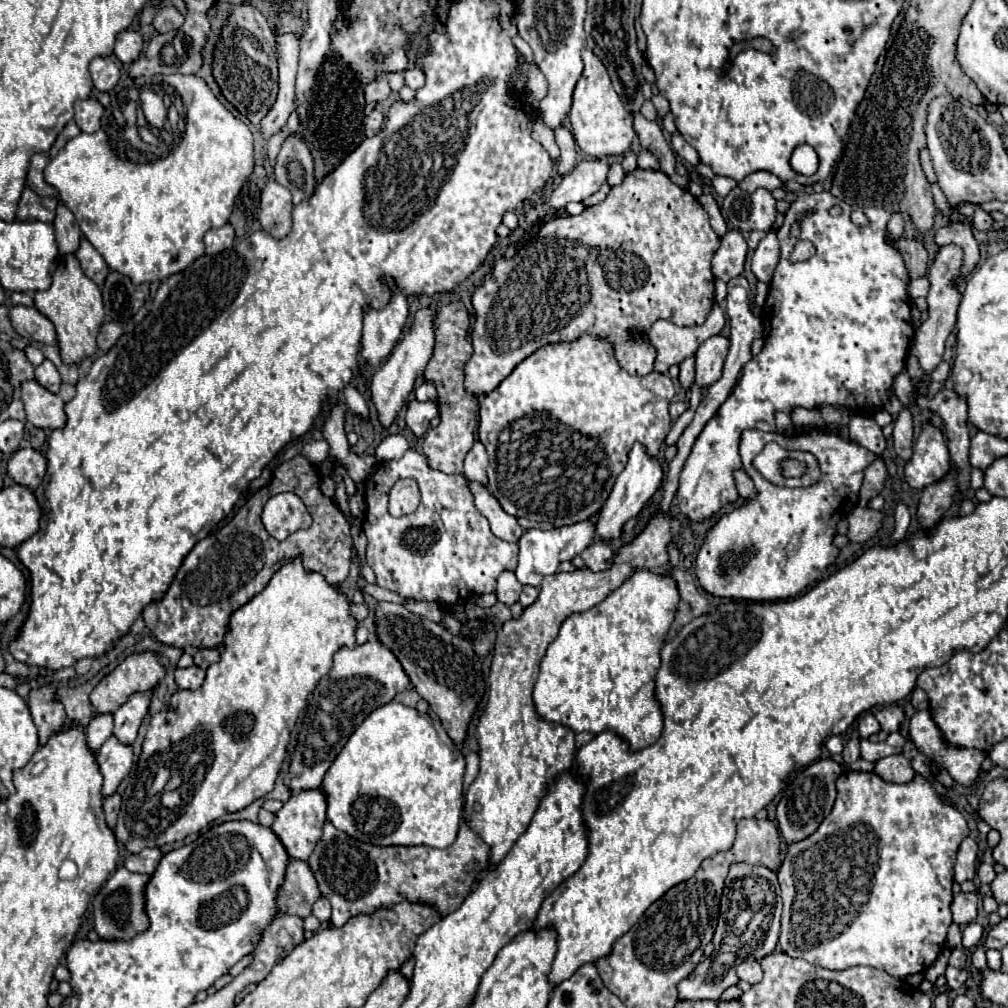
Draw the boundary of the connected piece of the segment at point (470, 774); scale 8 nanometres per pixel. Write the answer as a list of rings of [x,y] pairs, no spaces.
[[[471,752],[471,754],[467,754],[467,770],[465,770],[465,782],[463,782],[465,790],[477,778],[477,774],[479,774],[479,756]]]

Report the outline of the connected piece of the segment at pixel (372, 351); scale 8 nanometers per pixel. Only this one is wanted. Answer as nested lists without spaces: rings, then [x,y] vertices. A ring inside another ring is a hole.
[[[393,288],[393,298],[383,310],[367,310],[363,326],[363,348],[361,358],[369,366],[381,364],[397,340],[401,338],[403,326],[407,322],[407,298]]]

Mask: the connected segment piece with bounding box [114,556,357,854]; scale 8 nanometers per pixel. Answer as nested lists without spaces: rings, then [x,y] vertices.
[[[301,556],[281,566],[257,596],[231,614],[221,658],[207,668],[203,686],[195,692],[177,690],[171,696],[169,710],[151,716],[139,766],[147,764],[149,754],[173,742],[181,742],[195,730],[203,730],[209,734],[213,752],[213,764],[205,772],[203,782],[195,782],[193,788],[187,790],[189,804],[181,816],[169,816],[169,810],[163,808],[159,800],[159,816],[163,816],[159,832],[163,832],[149,834],[145,840],[129,840],[131,834],[124,822],[125,801],[133,790],[126,789],[114,830],[117,840],[123,842],[131,854],[139,854],[147,846],[161,848],[183,840],[187,834],[199,832],[229,812],[243,810],[271,792],[287,756],[291,728],[305,708],[307,696],[315,690],[317,682],[329,674],[333,654],[341,646],[355,646],[355,630],[357,620],[351,614],[351,602],[337,586],[329,584],[319,572],[307,572]]]

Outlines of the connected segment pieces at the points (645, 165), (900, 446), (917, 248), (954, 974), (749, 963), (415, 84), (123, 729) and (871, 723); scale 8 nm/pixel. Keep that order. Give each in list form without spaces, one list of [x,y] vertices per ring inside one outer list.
[[[643,150],[643,152],[639,154],[637,166],[639,166],[641,170],[659,170],[659,162],[657,162],[655,156],[653,156],[651,152],[647,152],[647,150]]]
[[[905,408],[893,428],[893,448],[899,458],[909,460],[911,458],[911,446],[913,446],[913,422],[911,422],[911,412]]]
[[[895,240],[895,248],[903,256],[909,278],[919,278],[927,274],[929,252],[923,246],[923,240]]]
[[[949,966],[947,968],[947,972],[945,972],[945,978],[947,978],[947,984],[953,988],[953,990],[959,990],[963,984],[965,984],[965,980],[967,980],[967,970],[963,968],[953,968],[953,966]]]
[[[743,960],[737,966],[737,976],[739,976],[739,980],[745,980],[749,984],[757,984],[763,978],[763,970],[757,960]]]
[[[411,66],[403,72],[403,78],[405,78],[405,84],[413,90],[419,90],[423,86],[423,70],[417,68],[417,66]]]
[[[151,690],[147,692],[133,692],[127,702],[113,714],[115,716],[115,728],[113,734],[119,736],[125,744],[133,744],[137,738],[137,730],[149,712],[151,704]]]
[[[863,714],[863,716],[859,718],[857,730],[859,730],[859,736],[861,736],[861,738],[869,738],[871,734],[877,734],[877,732],[879,732],[879,722],[875,720],[873,714]]]

